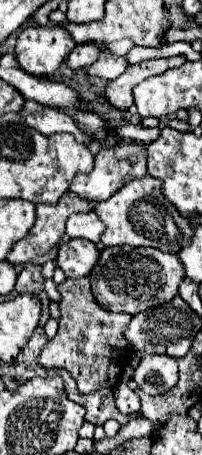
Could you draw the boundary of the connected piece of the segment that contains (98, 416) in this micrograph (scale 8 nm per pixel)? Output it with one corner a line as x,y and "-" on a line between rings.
73,382
73,388
67,388
67,394
69,394
69,398
73,400
73,402
79,402
79,404
83,404
85,406
85,410
87,410
87,414
85,414
85,420
87,422
91,422
91,424
95,424
95,426
103,426
107,420
117,420
119,424
127,424
131,418
137,418
137,416
141,416
141,412
139,414
135,414
135,416
125,416
125,414
121,414
119,410
117,410
117,406
115,404
111,404
111,392
109,390
105,390
105,398
101,400
101,398
97,398
97,396
79,396
79,392
77,392
77,384

